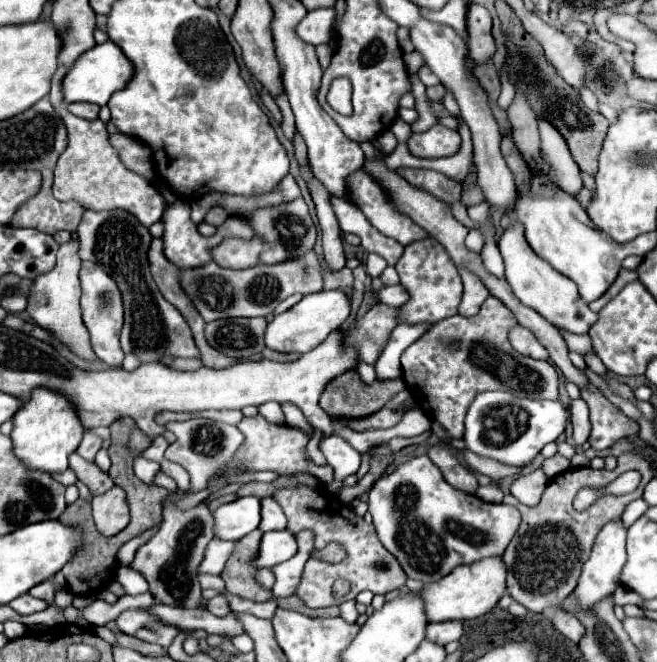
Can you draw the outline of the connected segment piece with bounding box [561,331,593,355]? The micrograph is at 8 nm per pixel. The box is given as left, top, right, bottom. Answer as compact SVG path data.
M561 331L561 335L565 337L565 341L567 341L567 345L569 345L571 351L577 351L581 355L593 351L591 339L587 335L573 335L573 333L567 333L567 331Z

